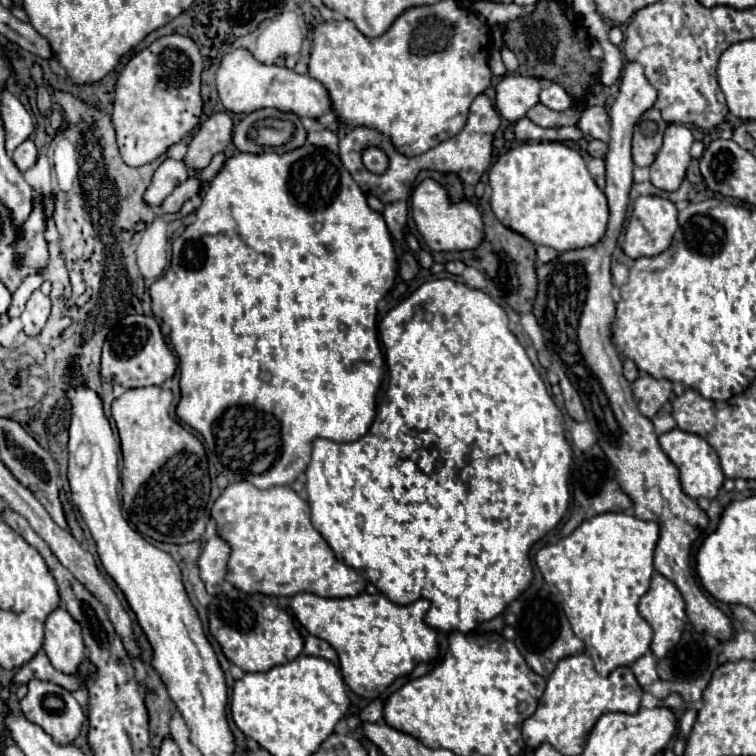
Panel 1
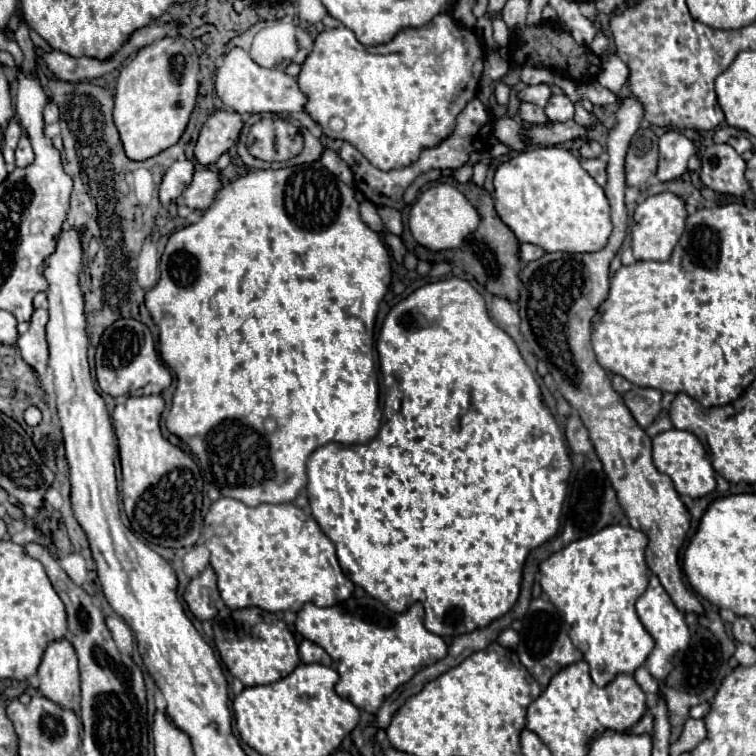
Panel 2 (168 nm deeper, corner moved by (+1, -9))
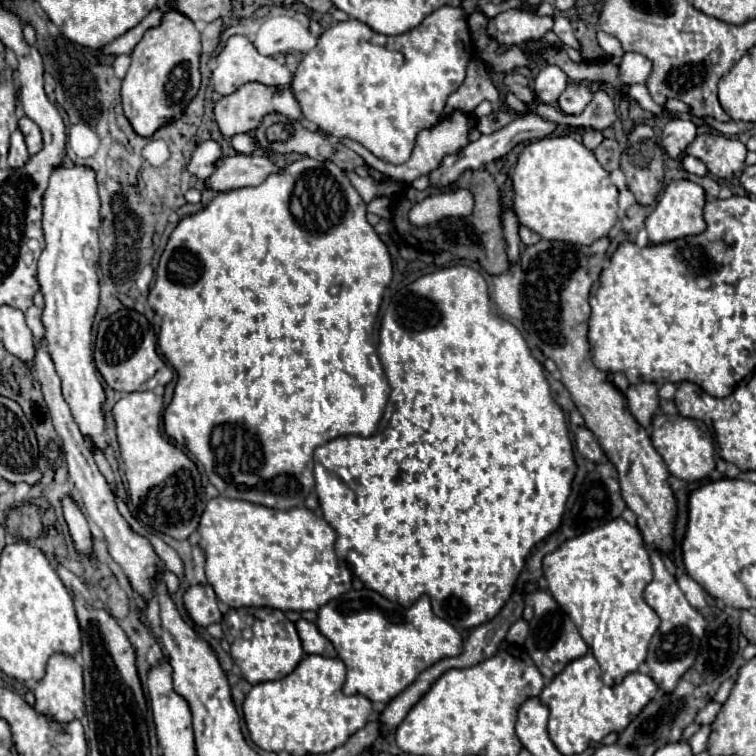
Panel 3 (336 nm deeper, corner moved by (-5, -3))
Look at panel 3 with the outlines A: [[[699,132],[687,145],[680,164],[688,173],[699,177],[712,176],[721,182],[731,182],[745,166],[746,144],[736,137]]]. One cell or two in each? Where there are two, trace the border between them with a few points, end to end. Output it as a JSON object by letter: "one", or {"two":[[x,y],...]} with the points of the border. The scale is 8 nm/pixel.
{"A":{"two":[[685,154],[696,157],[709,174]]}}

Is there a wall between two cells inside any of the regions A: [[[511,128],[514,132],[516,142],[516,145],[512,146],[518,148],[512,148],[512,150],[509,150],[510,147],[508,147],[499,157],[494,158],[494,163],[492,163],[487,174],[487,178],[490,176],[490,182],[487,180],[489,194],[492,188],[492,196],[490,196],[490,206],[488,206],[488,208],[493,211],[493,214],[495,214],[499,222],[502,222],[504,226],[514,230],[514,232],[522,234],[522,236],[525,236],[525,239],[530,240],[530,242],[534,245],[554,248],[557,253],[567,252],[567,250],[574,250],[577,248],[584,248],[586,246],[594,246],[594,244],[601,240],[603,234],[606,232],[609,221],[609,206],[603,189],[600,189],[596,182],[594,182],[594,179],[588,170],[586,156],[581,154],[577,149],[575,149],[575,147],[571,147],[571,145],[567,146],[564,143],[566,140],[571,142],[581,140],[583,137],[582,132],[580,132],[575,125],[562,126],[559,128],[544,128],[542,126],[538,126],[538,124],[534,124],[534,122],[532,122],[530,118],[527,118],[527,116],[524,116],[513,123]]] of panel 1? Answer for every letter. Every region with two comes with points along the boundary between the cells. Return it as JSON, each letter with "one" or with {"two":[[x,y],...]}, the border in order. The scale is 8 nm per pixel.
{"A":{"two":[[563,143],[554,140],[531,140],[516,144]]}}

